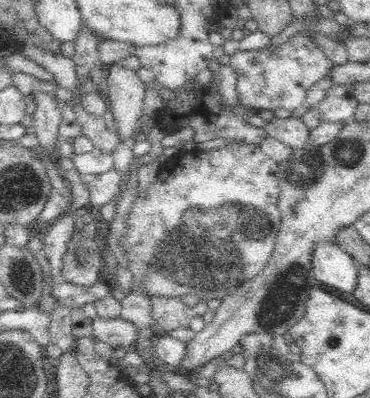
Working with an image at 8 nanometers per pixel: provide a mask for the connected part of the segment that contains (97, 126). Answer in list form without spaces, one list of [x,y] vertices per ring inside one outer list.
[[[82,102],[77,103],[73,107],[73,111],[77,121],[80,122],[82,135],[88,137],[93,147],[103,152],[112,153],[115,146],[120,143],[117,132],[109,130],[102,117],[89,114],[83,107]]]

